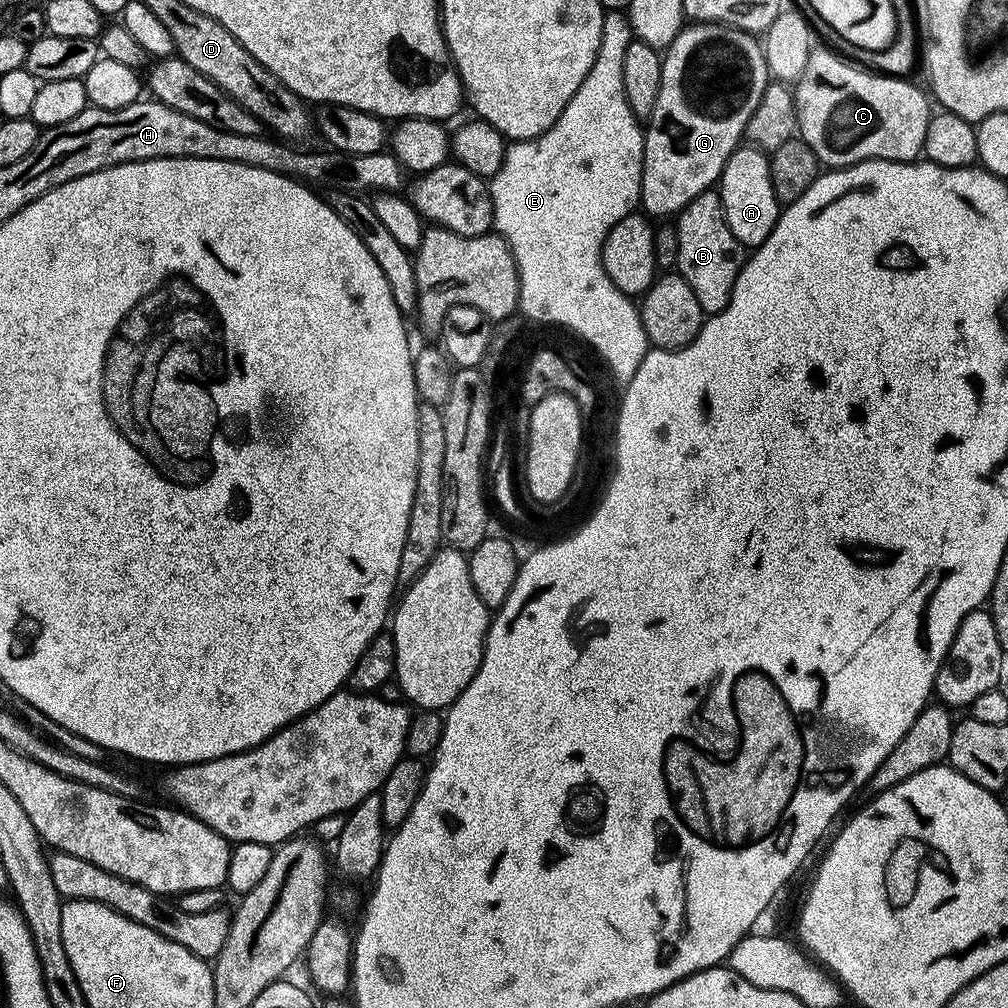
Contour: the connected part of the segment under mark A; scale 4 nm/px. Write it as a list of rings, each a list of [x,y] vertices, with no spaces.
[[[741,146],[726,162],[724,173],[718,181],[726,226],[730,226],[730,234],[734,234],[734,238],[738,238],[738,242],[742,242],[748,250],[755,250],[759,244],[766,242],[782,211],[782,205],[774,194],[768,162],[769,157],[761,149]]]

